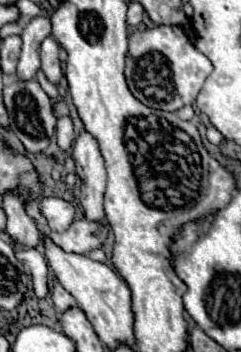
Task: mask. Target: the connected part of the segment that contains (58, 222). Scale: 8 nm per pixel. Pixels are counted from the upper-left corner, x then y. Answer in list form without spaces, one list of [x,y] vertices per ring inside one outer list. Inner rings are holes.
[[[44,198],[44,200],[40,200],[40,210],[42,210],[44,218],[48,220],[50,230],[54,230],[54,232],[66,230],[74,220],[72,204],[62,200],[62,198]]]

